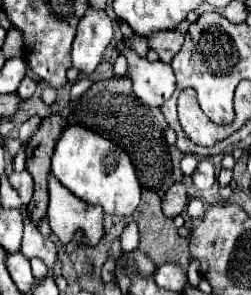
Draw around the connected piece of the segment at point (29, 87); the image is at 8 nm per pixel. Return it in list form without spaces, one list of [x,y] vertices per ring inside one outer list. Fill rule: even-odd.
[[[32,77],[22,79],[22,83],[18,87],[18,97],[20,99],[30,99],[34,93],[36,93],[36,81]]]

